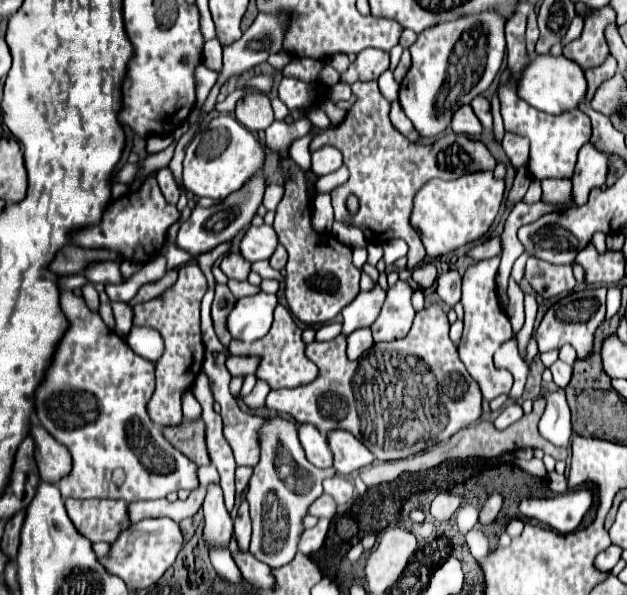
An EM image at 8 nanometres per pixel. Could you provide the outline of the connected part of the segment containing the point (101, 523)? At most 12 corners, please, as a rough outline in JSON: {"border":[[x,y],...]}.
{"border":[[65,500],[77,532],[91,542],[117,540],[129,526],[127,502]]}

